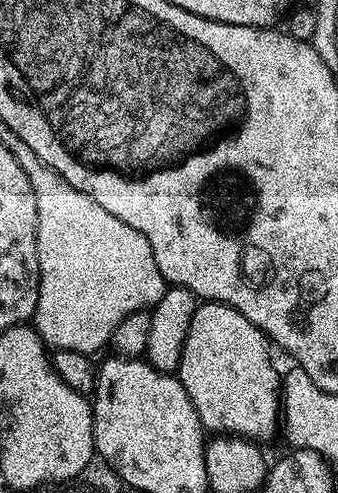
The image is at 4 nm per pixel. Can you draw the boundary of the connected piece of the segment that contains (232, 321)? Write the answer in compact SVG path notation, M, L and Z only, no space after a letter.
M203 302L189 324L177 375L204 429L264 442L281 424L281 372L271 361L268 337L228 304Z

